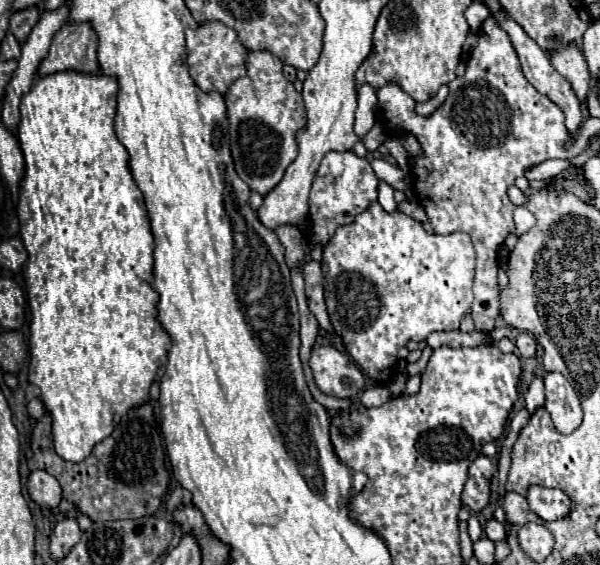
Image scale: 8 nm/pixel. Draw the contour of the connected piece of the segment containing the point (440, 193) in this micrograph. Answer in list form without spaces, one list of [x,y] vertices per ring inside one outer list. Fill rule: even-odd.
[[[488,16],[478,32],[478,46],[472,50],[470,62],[466,66],[466,74],[448,84],[448,96],[442,106],[438,106],[432,114],[422,116],[416,114],[416,100],[406,94],[398,82],[388,82],[386,86],[376,90],[378,96],[378,122],[384,126],[398,126],[402,134],[412,132],[422,152],[426,154],[426,162],[414,164],[414,194],[416,200],[424,206],[434,232],[451,234],[466,232],[472,238],[476,248],[476,276],[474,276],[474,302],[472,302],[472,318],[478,330],[492,332],[498,318],[498,254],[496,248],[504,242],[508,232],[514,230],[512,212],[514,204],[510,202],[506,190],[514,184],[518,176],[522,176],[528,168],[548,160],[548,158],[568,158],[566,140],[568,130],[564,126],[564,112],[548,98],[542,96],[524,76],[520,60],[514,52],[510,36],[502,28],[502,24]]]

